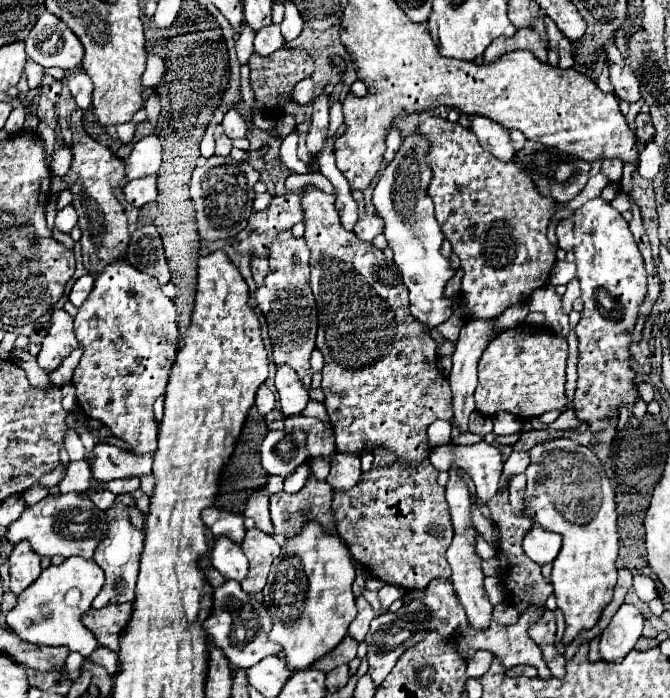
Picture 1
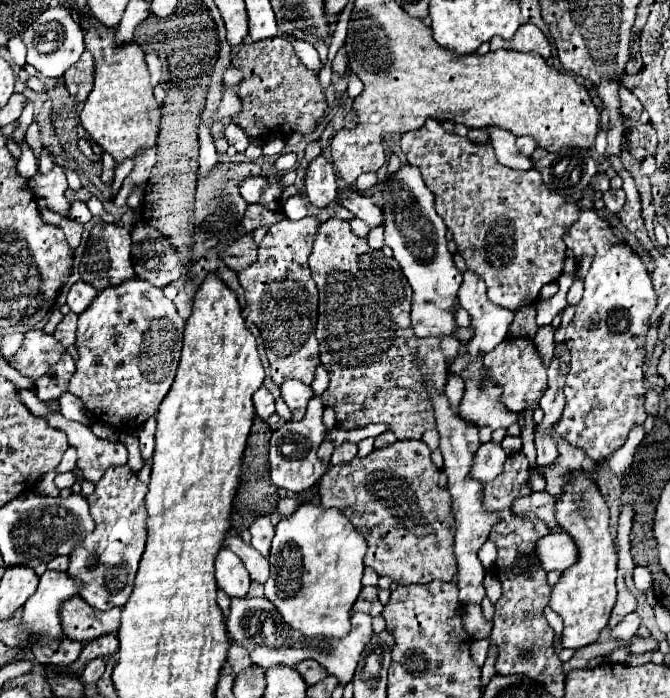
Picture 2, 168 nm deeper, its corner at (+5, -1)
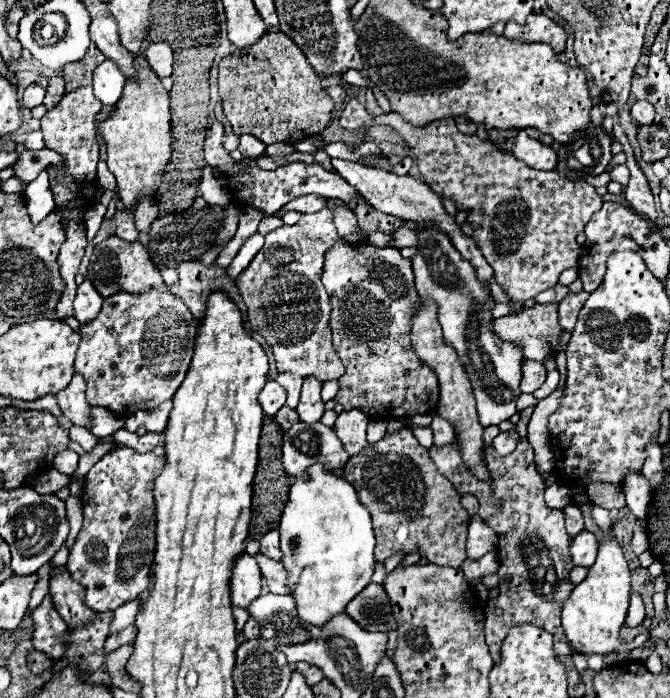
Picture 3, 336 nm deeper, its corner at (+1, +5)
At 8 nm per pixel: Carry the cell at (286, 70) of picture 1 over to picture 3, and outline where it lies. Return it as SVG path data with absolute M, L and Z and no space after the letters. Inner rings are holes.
M268 32L264 38L260 38L256 46L248 46L242 50L234 50L230 56L220 60L220 98L224 106L224 114L234 130L236 136L252 134L264 144L296 144L304 138L320 134L328 122L332 120L332 108L334 102L322 88L322 80L318 74L312 74L312 68L308 66L304 54L300 54L300 48L294 46L294 42L284 32Z

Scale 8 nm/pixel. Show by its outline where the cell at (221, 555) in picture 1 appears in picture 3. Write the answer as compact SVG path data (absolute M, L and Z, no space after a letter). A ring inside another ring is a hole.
M242 554L236 560L234 574L232 574L232 580L230 580L232 604L248 610L250 602L254 602L260 596L260 590L262 590L260 580L262 580L262 576L260 576L258 562L252 556Z

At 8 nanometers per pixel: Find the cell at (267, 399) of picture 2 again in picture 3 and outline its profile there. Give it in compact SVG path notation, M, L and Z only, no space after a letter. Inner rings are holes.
M268 380L264 390L260 392L258 400L260 400L262 408L264 408L264 414L274 416L286 404L286 390L276 380Z

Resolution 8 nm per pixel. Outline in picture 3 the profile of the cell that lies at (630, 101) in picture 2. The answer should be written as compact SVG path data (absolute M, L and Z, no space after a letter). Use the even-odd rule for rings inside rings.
M636 100L634 106L632 106L632 116L636 120L638 126L646 126L646 124L652 124L654 122L654 106L646 100Z

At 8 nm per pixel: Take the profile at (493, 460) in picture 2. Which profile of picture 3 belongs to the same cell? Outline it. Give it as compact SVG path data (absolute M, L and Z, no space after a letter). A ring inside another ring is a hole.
M508 430L508 432L500 432L500 434L494 438L492 446L496 448L496 452L498 452L500 456L506 456L506 454L510 454L510 452L516 448L518 440L520 440L518 432L516 432L516 430Z

